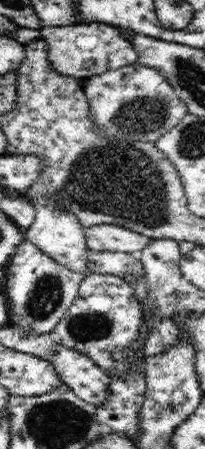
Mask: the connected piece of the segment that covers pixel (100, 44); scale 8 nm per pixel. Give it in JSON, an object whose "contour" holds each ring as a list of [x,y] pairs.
{"contour":[[[79,22],[65,26],[48,26],[40,30],[40,38],[48,44],[48,59],[53,68],[65,76],[81,79],[99,75],[109,69],[131,66],[139,60],[131,36],[120,27],[102,22]]]}

